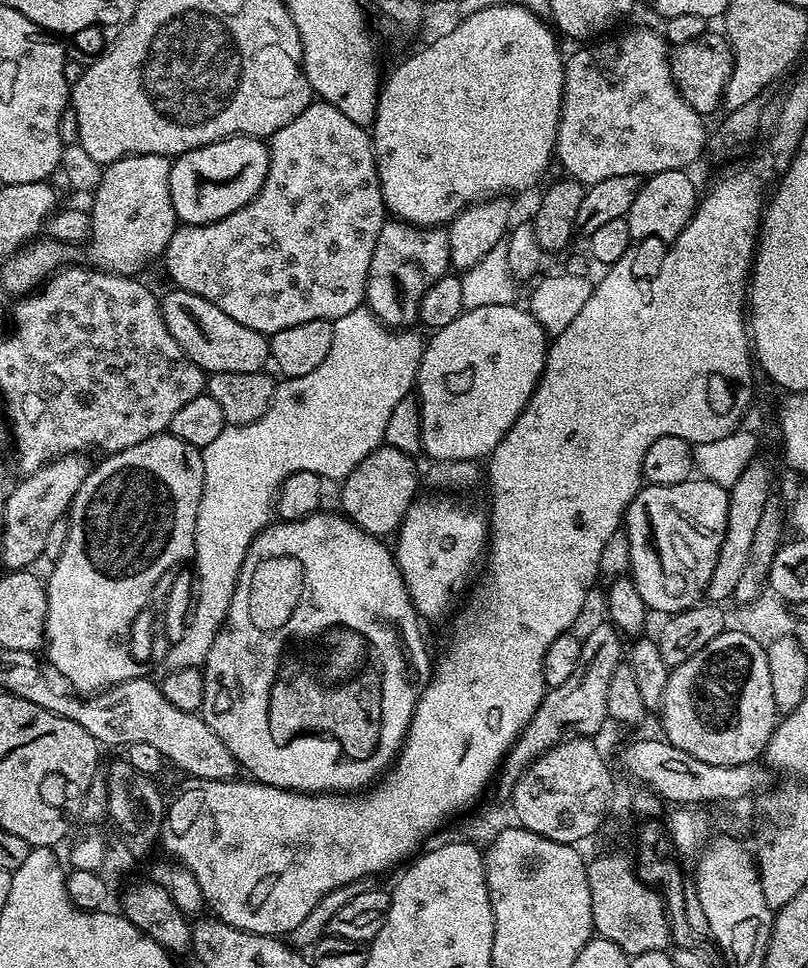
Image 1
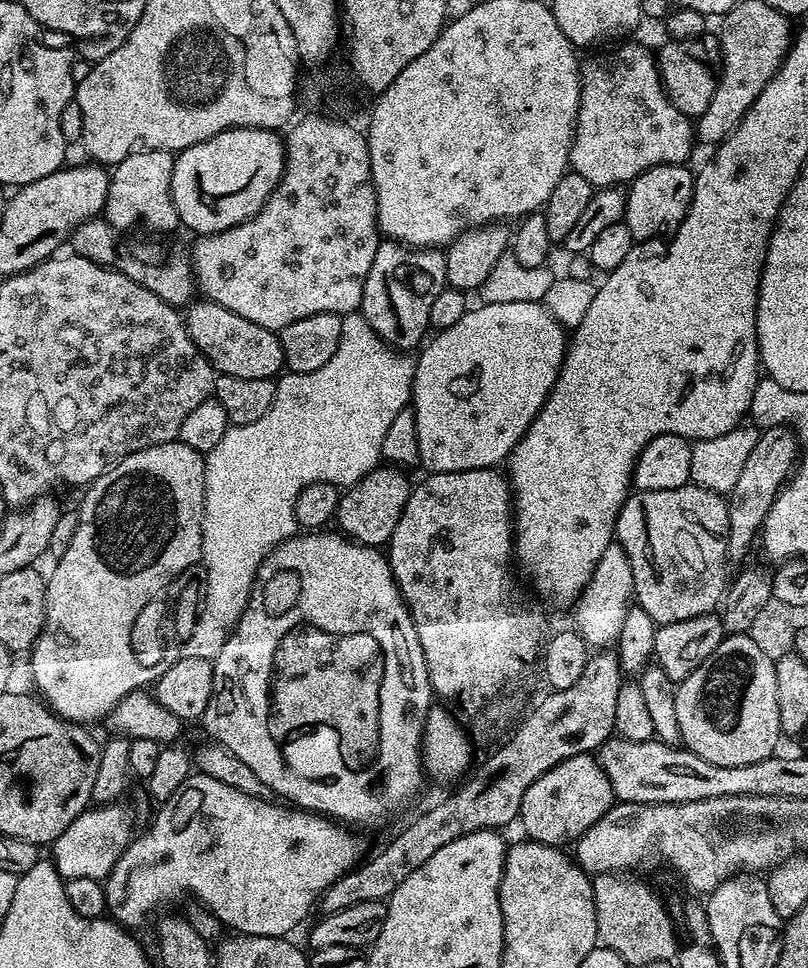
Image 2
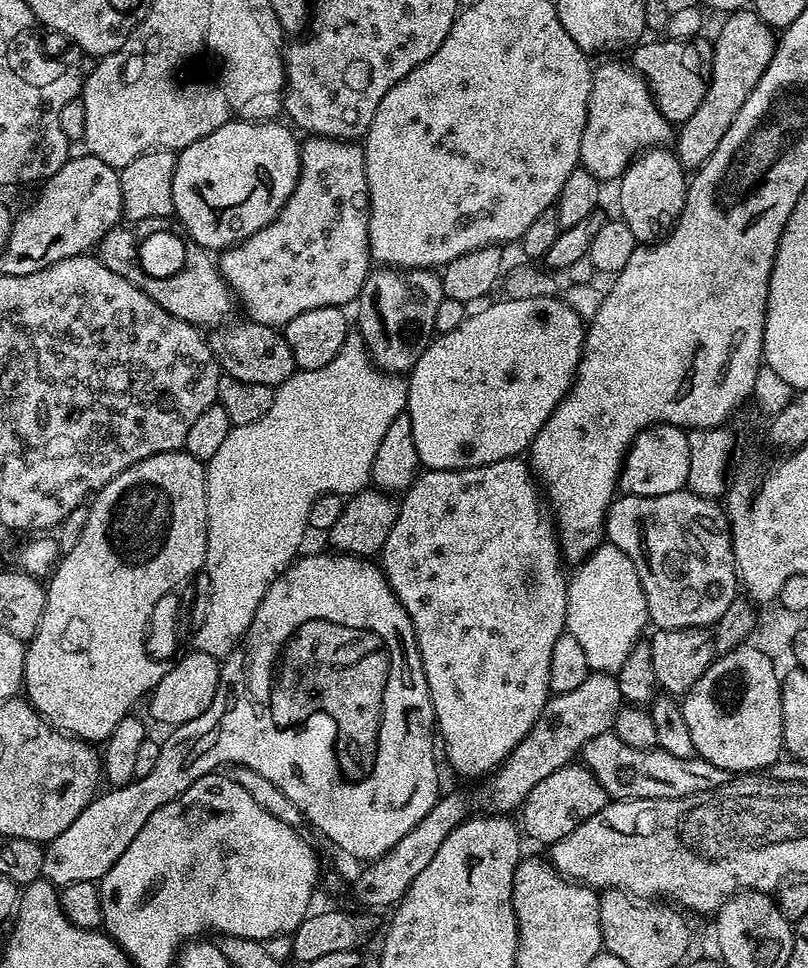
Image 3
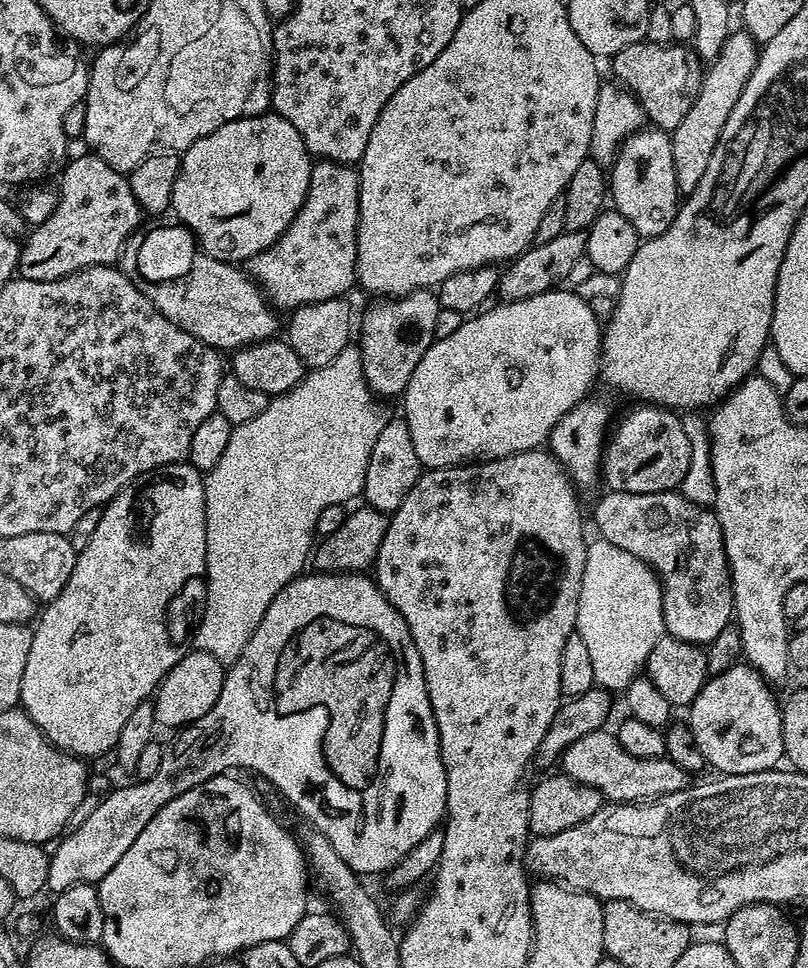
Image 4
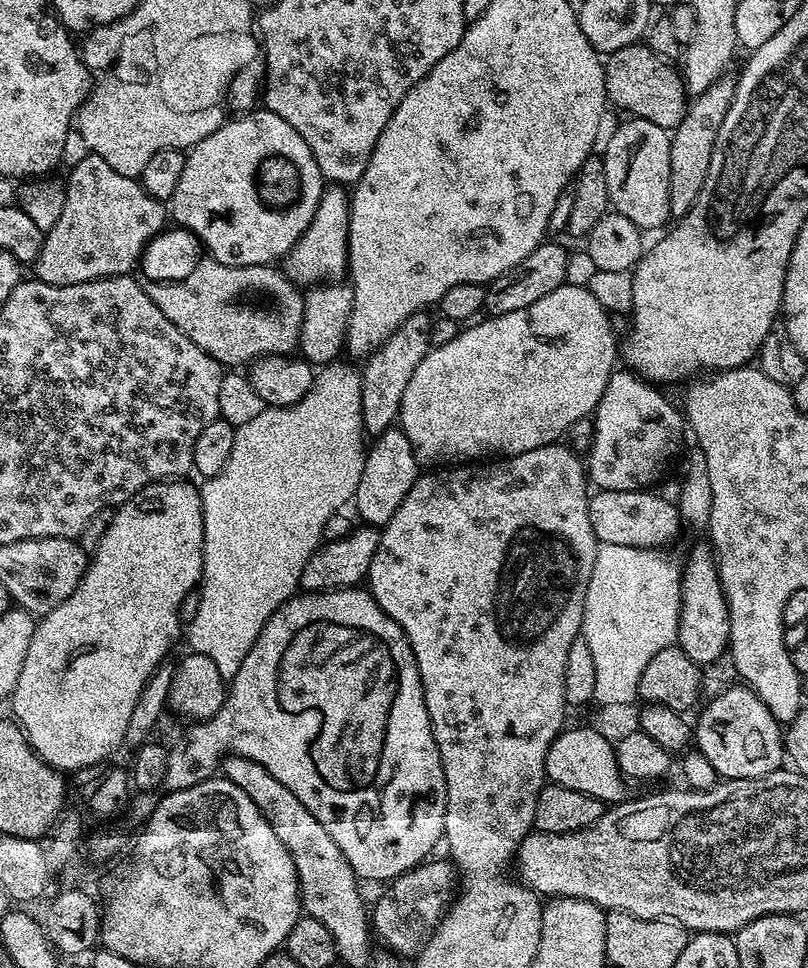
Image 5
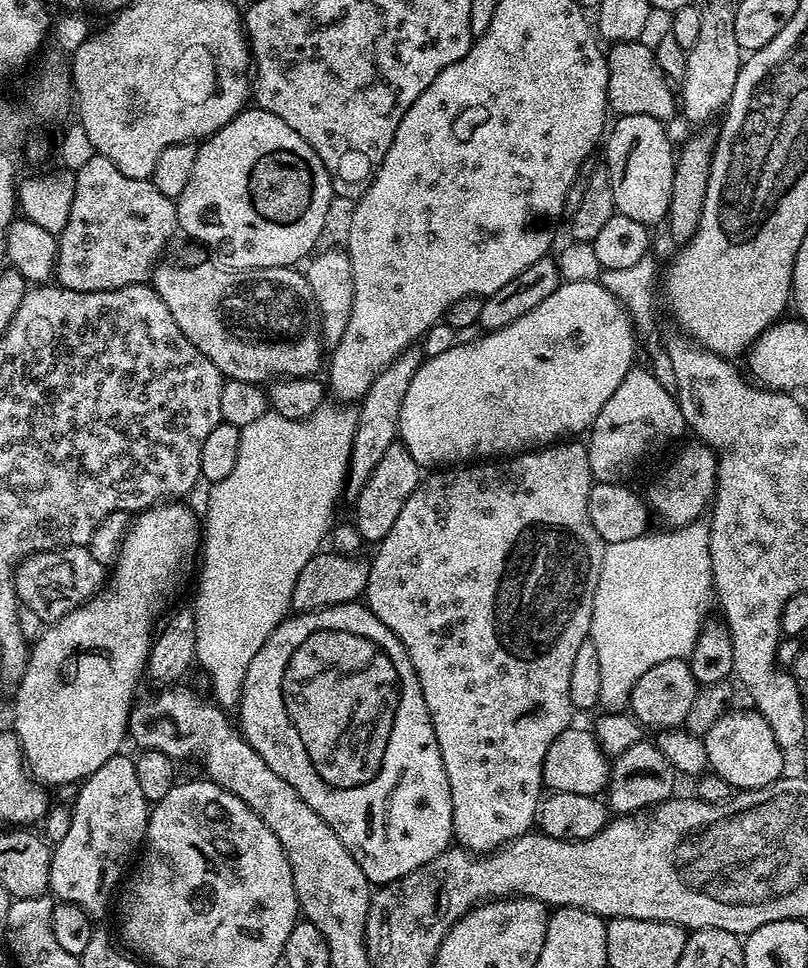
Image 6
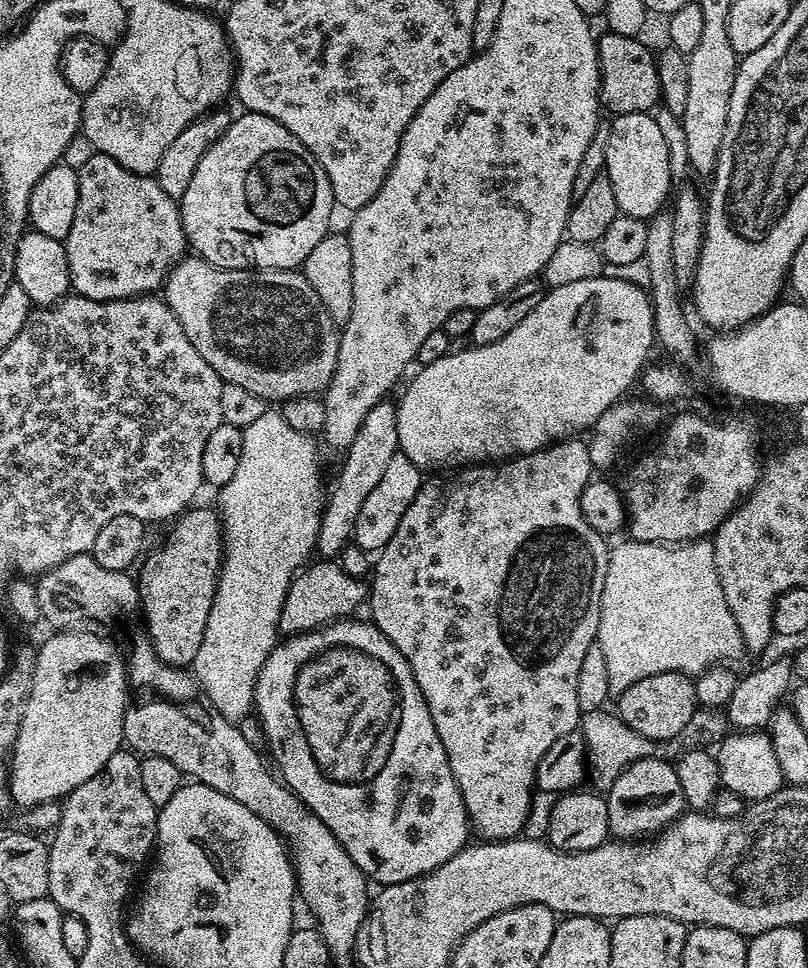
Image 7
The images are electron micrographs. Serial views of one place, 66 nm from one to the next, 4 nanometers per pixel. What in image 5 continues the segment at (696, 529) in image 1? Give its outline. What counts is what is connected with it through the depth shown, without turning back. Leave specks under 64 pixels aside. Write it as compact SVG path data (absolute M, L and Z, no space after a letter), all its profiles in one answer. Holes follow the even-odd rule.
M599 490L591 493L588 501L590 526L600 544L634 546L645 550L660 550L680 532L682 512L675 503L655 496L655 491ZM704 546L704 548L696 548L692 552L692 557L688 560L688 568L686 564L686 571L682 576L682 587L680 589L680 629L678 630L678 634L676 635L676 639L678 641L678 647L684 651L695 664L701 666L707 666L709 664L713 664L716 659L720 656L725 655L728 652L728 639L730 638L730 614L728 613L728 603L726 602L726 598L724 597L724 591L722 590L722 586L720 585L720 575L716 573L716 562L712 555L711 547Z

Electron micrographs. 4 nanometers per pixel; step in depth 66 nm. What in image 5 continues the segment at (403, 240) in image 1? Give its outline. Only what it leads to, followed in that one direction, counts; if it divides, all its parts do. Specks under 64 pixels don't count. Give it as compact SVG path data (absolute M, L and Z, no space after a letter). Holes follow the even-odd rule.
M417 314L406 318L402 326L386 338L386 342L380 345L371 356L363 361L364 368L360 372L360 389L362 390L362 420L364 422L364 431L369 437L375 438L382 435L386 429L393 427L400 419L400 407L402 406L402 394L406 394L406 386L410 383L410 378L414 375L414 370L418 370L418 362L426 358L429 348L433 347L430 338L433 317L428 314Z

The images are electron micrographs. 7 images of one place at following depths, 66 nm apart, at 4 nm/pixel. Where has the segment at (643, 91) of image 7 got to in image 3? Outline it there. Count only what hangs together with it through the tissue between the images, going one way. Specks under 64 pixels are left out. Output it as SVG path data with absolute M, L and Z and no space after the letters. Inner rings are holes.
M656 38L653 44L640 42L635 45L636 53L630 59L631 67L640 73L648 83L648 89L656 99L658 110L673 126L679 126L698 110L702 98L708 89L708 80L712 77L712 40L706 38L694 40L670 40Z

